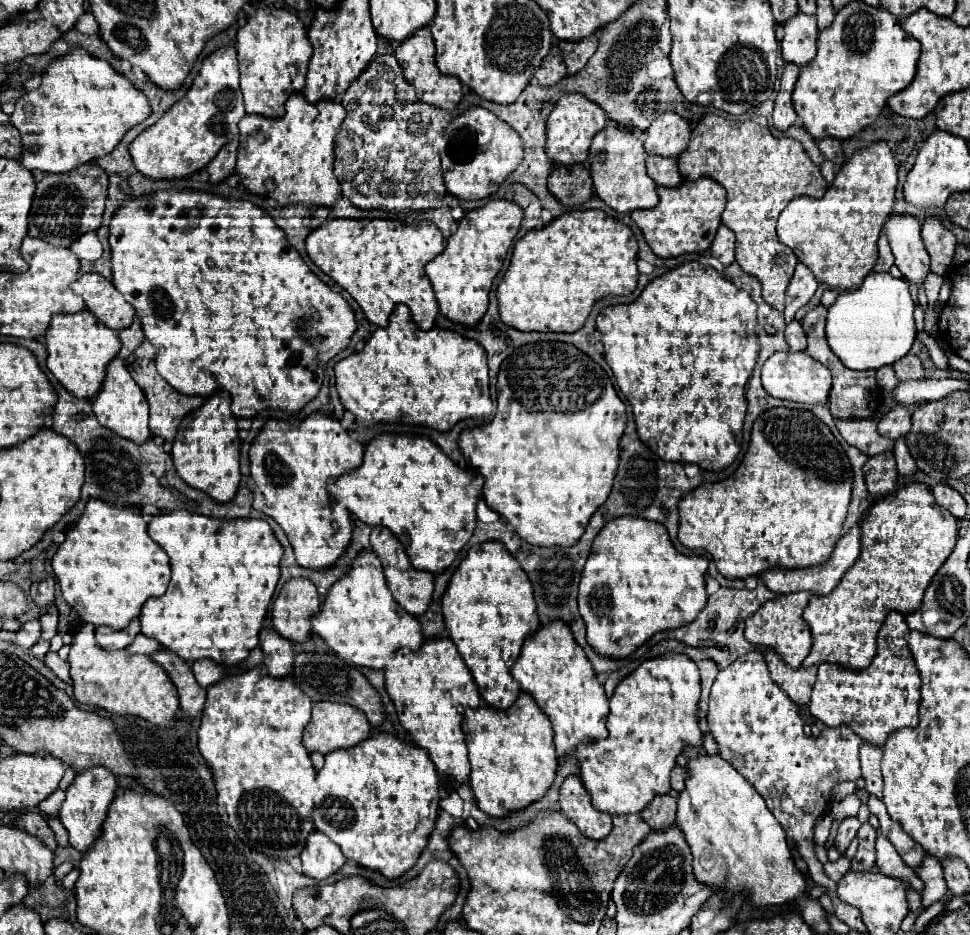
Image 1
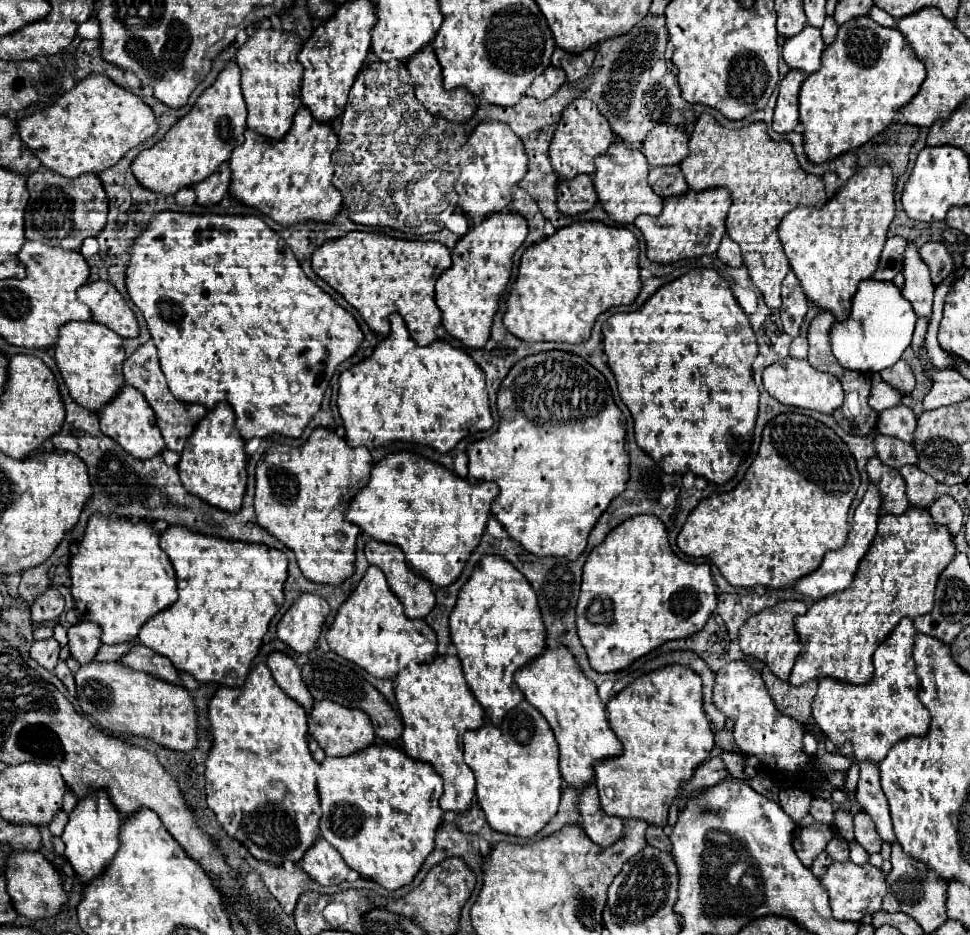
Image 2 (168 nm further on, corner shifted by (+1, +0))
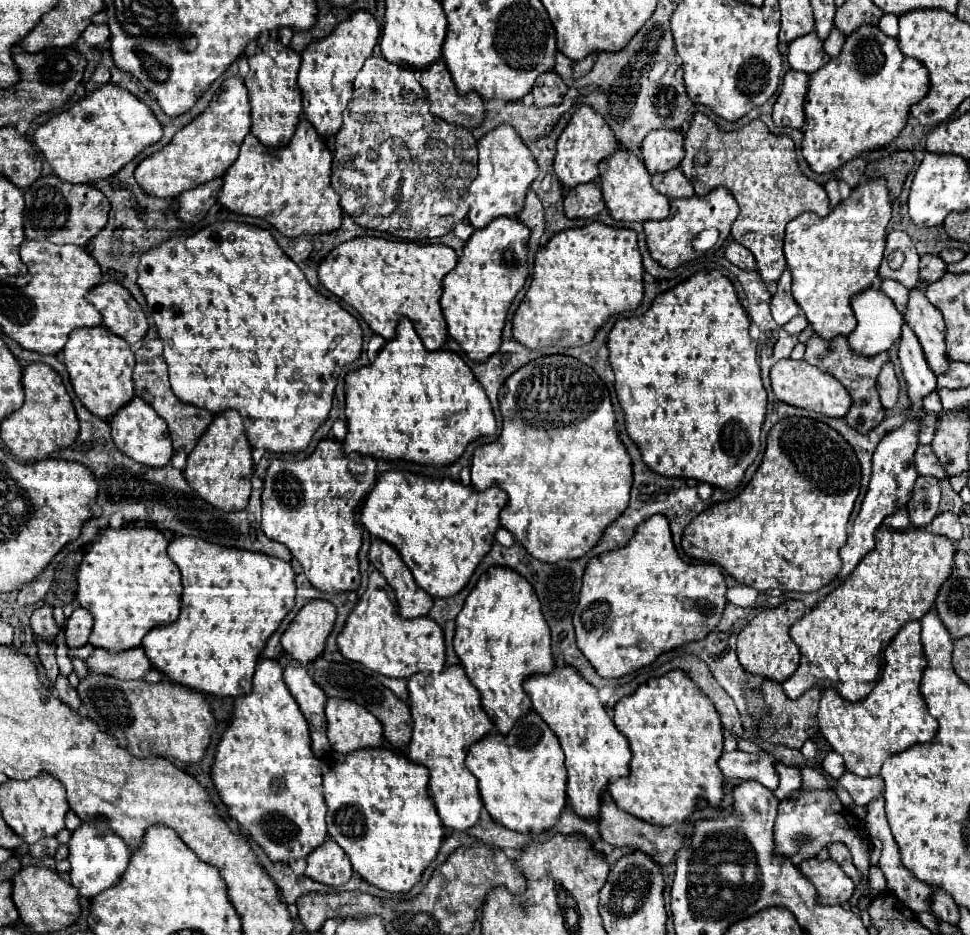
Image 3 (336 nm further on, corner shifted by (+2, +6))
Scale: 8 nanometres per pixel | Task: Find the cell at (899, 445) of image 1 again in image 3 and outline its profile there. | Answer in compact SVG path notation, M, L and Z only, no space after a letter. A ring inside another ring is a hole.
M920 475L908 499L908 515L914 527L926 527L938 513L940 481L936 477Z

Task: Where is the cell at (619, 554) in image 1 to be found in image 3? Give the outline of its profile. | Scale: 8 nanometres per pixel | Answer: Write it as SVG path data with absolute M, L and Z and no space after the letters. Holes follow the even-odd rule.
M654 515L636 527L626 547L606 551L598 559L588 561L580 601L572 619L576 629L576 645L602 677L622 677L652 663L662 651L702 639L710 633L710 629L714 629L714 625L718 625L724 605L726 583L720 567L714 563L684 563L674 549L668 519L664 515Z

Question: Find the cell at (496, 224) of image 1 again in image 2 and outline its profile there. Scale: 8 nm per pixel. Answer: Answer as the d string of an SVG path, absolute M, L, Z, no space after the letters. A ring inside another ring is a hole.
M495 213L469 229L451 251L453 265L437 279L435 301L443 311L443 327L465 347L483 347L491 337L491 323L501 295L511 279L513 255L527 237L527 221L517 213Z

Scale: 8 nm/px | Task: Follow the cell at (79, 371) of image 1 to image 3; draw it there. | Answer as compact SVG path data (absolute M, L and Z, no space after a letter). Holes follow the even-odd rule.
M80 327L68 335L64 347L64 363L70 373L70 383L82 405L96 417L110 419L124 403L134 397L132 389L132 369L134 351L122 337L110 333L106 327Z

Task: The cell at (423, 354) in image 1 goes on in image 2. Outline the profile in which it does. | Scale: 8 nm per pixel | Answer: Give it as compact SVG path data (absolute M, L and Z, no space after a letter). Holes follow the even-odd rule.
M393 313L389 319L391 319L389 337L379 341L369 359L353 365L339 377L337 407L343 419L347 445L373 449L373 447L385 447L387 443L403 441L403 443L429 445L435 451L445 453L451 451L467 435L491 429L493 415L489 407L483 371L479 371L473 359L463 349L451 347L447 341L433 341L431 345L421 347L413 341L399 313Z

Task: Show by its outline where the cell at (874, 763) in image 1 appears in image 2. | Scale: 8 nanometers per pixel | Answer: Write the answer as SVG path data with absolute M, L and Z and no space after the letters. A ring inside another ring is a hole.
M863 761L859 767L861 767L861 775L859 775L859 787L855 791L855 799L863 807L863 811L871 815L881 839L891 845L895 843L895 833L889 817L887 797L879 783L879 767L869 761Z

